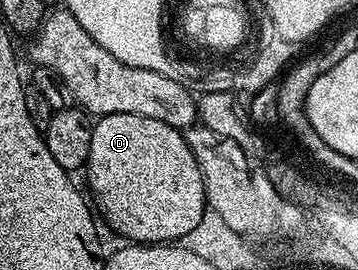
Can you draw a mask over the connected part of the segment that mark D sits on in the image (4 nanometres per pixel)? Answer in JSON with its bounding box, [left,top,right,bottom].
[84,114,208,244]

